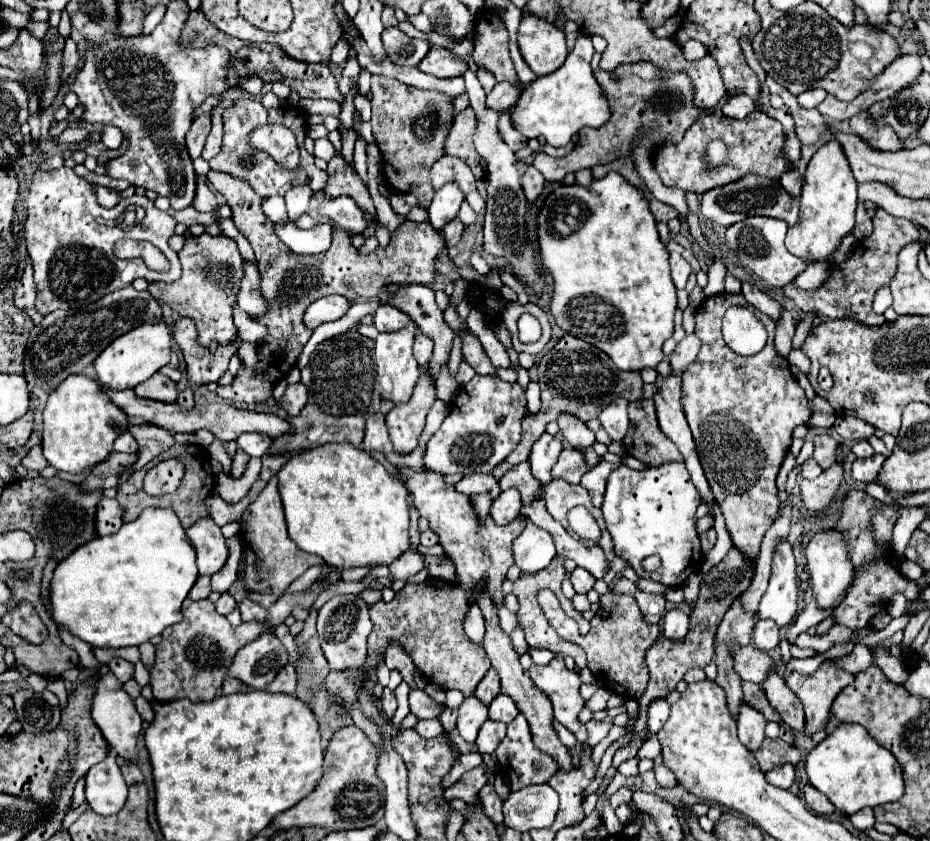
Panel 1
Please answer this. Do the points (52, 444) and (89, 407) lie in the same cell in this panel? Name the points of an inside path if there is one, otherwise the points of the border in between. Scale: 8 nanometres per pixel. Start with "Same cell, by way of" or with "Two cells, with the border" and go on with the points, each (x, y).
Same cell, by way of (57, 444), (70, 431)

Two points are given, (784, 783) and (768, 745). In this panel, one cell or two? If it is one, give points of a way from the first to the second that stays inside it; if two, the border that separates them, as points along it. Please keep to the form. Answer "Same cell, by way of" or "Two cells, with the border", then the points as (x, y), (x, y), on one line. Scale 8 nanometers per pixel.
Two cells, with the border (766, 772), (771, 771), (771, 769), (774, 769), (775, 767), (782, 765), (783, 763), (789, 762), (796, 766)

